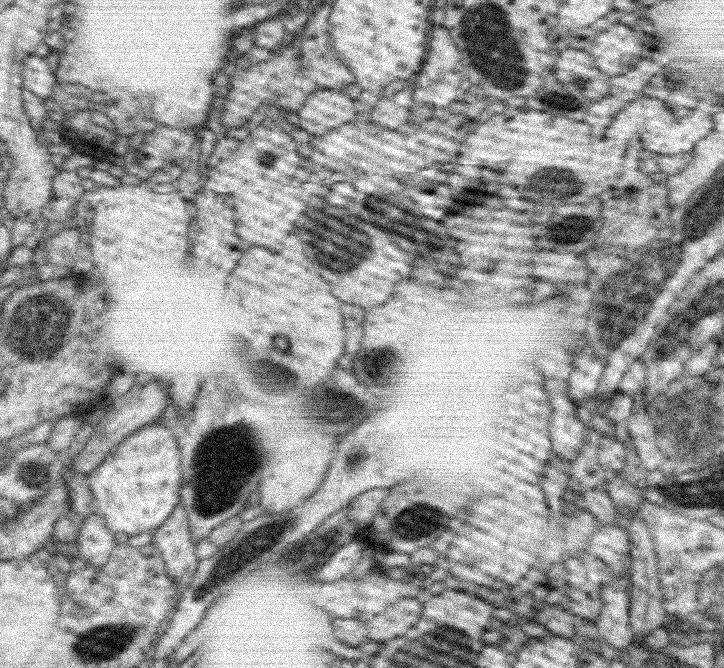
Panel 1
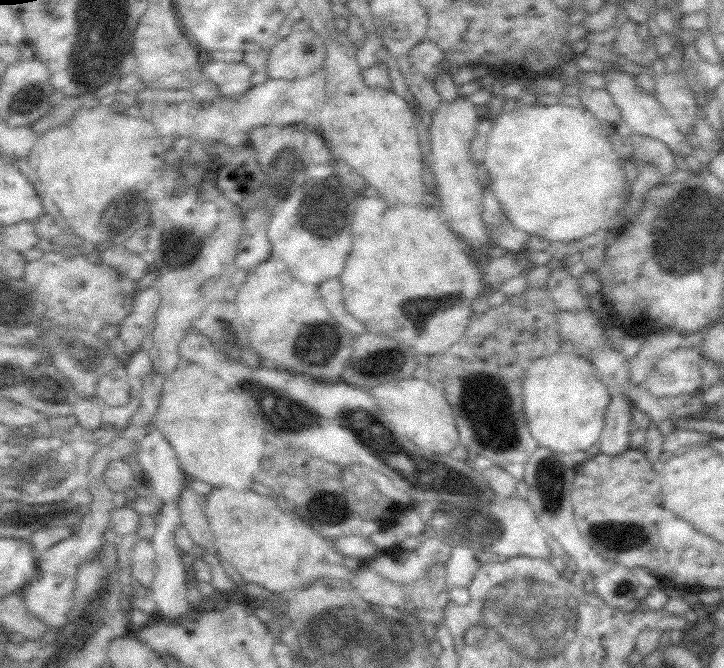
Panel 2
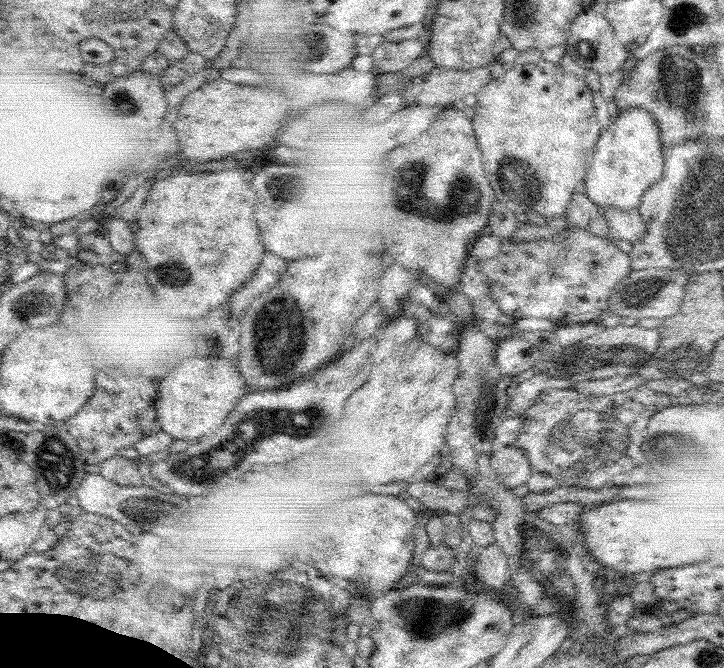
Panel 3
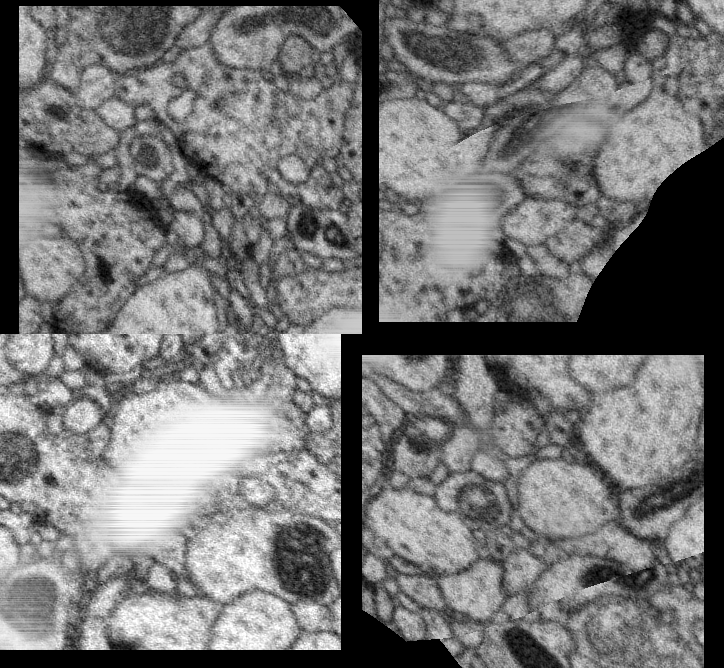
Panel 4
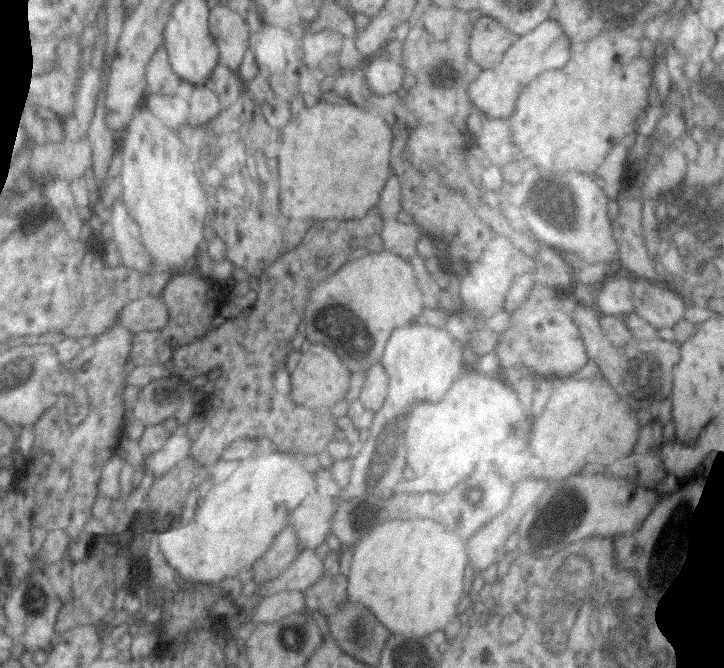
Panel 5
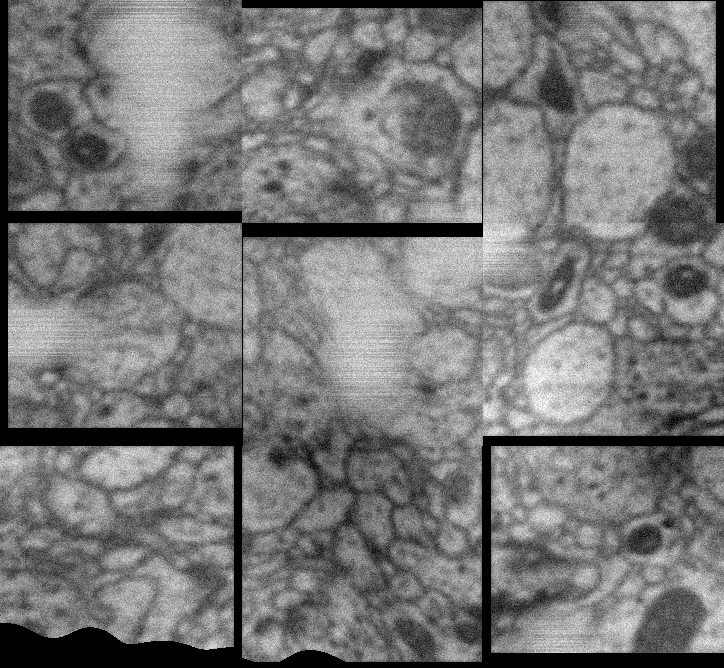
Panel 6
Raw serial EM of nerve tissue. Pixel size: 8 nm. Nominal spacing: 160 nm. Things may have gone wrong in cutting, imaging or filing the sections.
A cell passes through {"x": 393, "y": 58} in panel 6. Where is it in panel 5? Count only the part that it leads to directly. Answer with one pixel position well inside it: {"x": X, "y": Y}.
{"x": 543, "y": 336}

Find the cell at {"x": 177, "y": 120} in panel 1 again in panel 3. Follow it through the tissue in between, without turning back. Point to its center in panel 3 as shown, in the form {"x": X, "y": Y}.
{"x": 205, "y": 17}

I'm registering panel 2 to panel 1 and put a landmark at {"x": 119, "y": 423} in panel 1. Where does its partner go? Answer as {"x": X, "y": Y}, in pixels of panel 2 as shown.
{"x": 586, "y": 352}

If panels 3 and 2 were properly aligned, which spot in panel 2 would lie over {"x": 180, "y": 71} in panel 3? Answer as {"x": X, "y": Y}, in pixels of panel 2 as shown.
{"x": 411, "y": 69}

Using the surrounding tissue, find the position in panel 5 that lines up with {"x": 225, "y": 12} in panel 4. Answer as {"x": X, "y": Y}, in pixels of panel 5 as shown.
{"x": 9, "y": 358}

